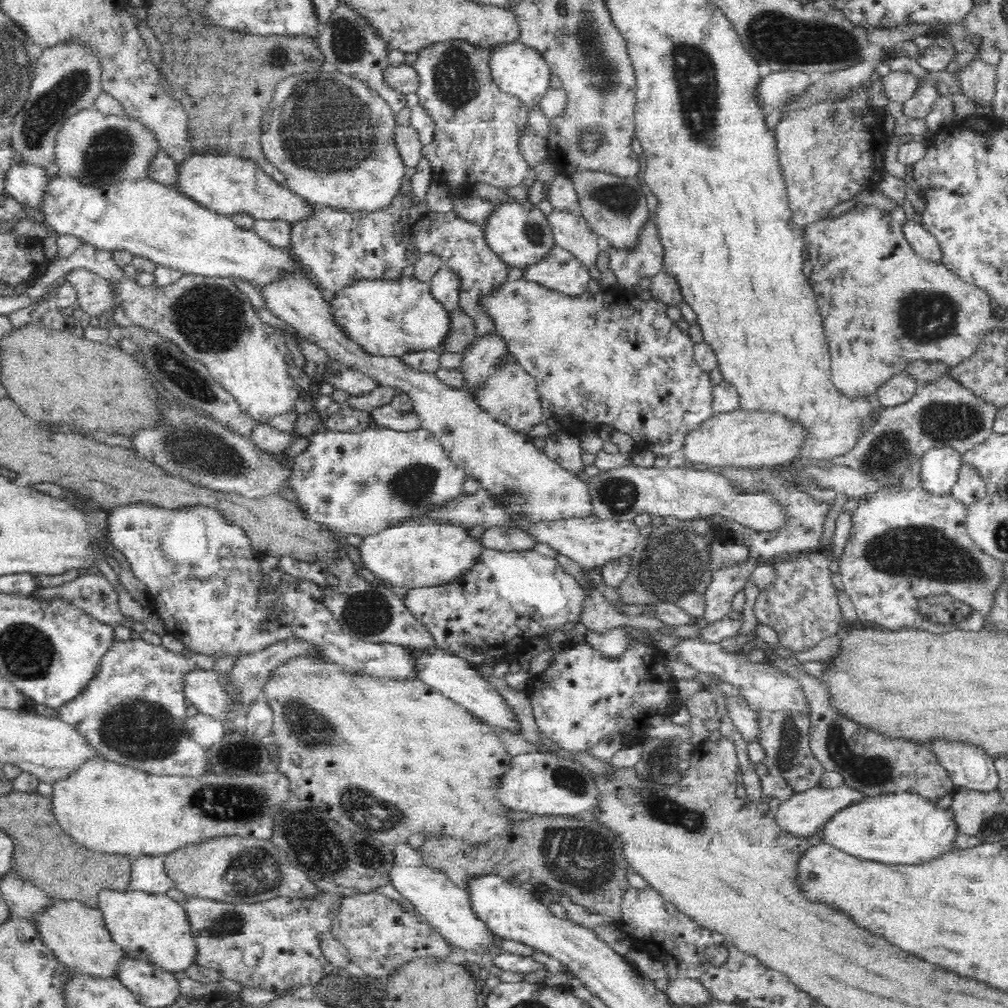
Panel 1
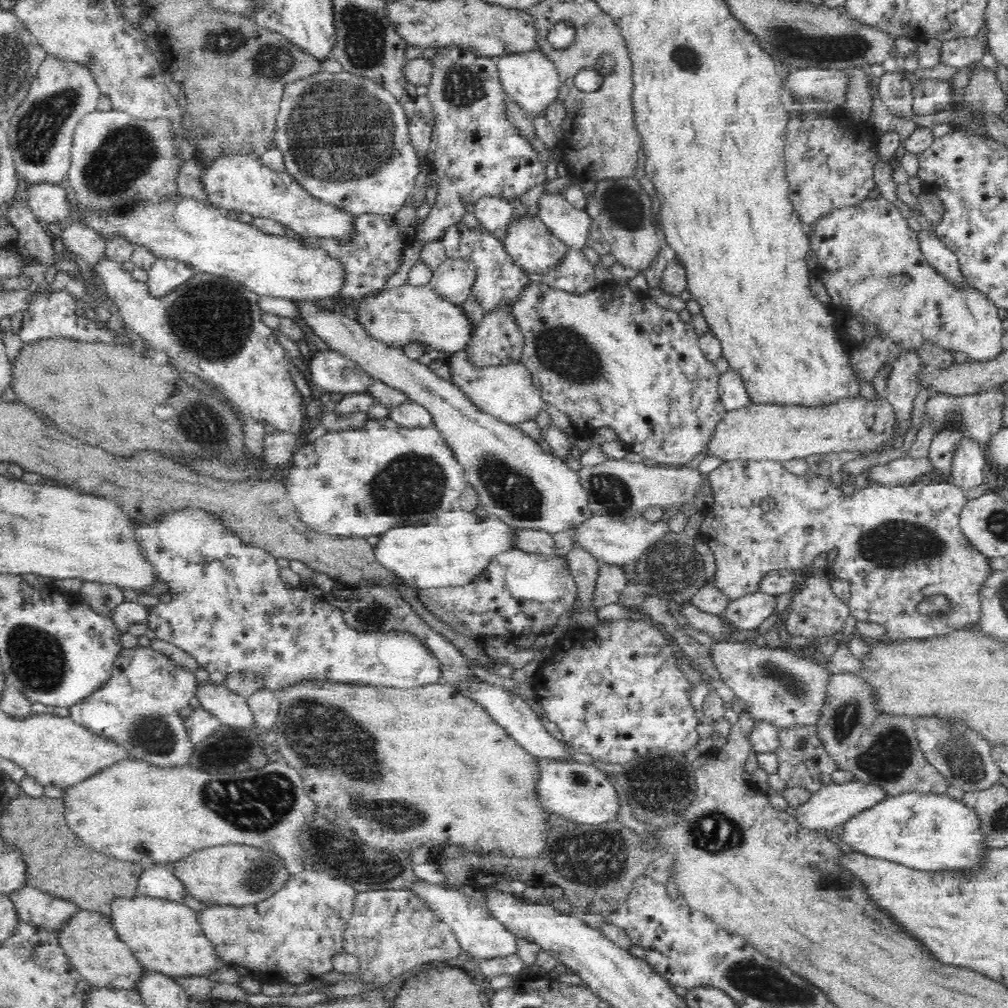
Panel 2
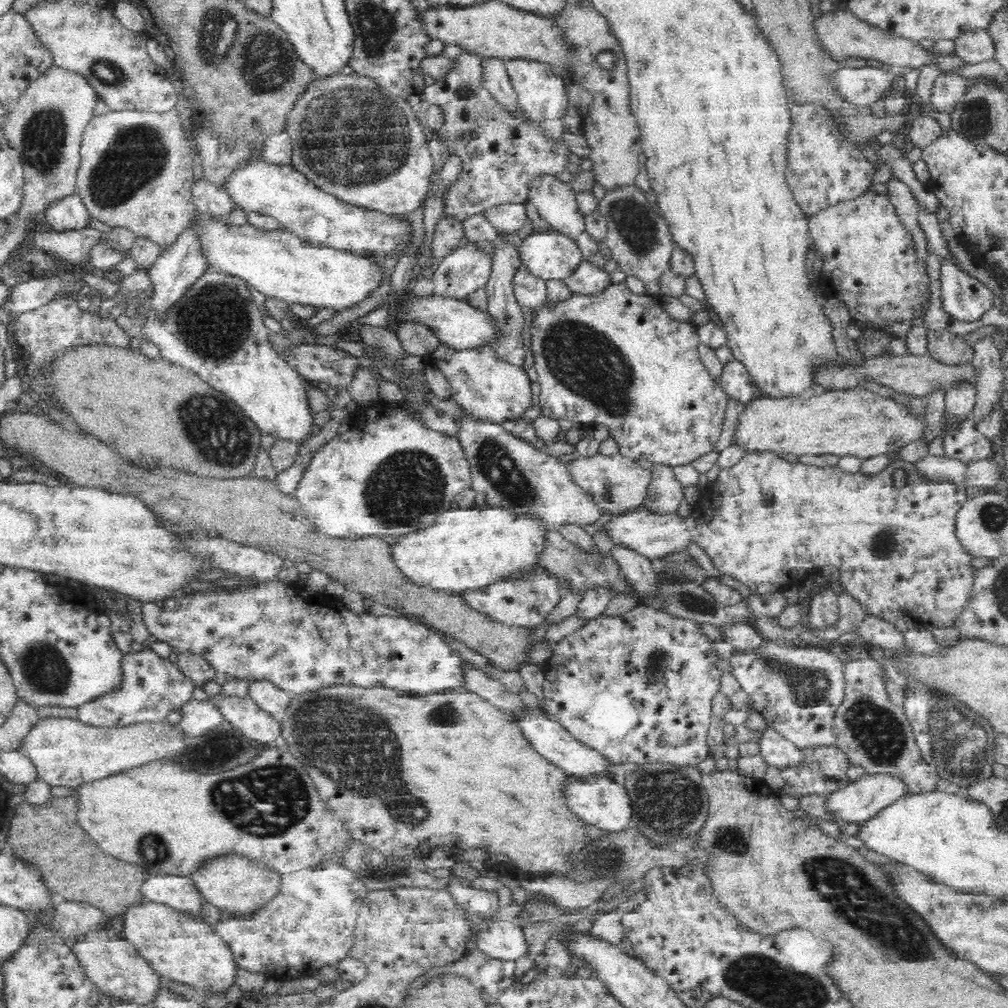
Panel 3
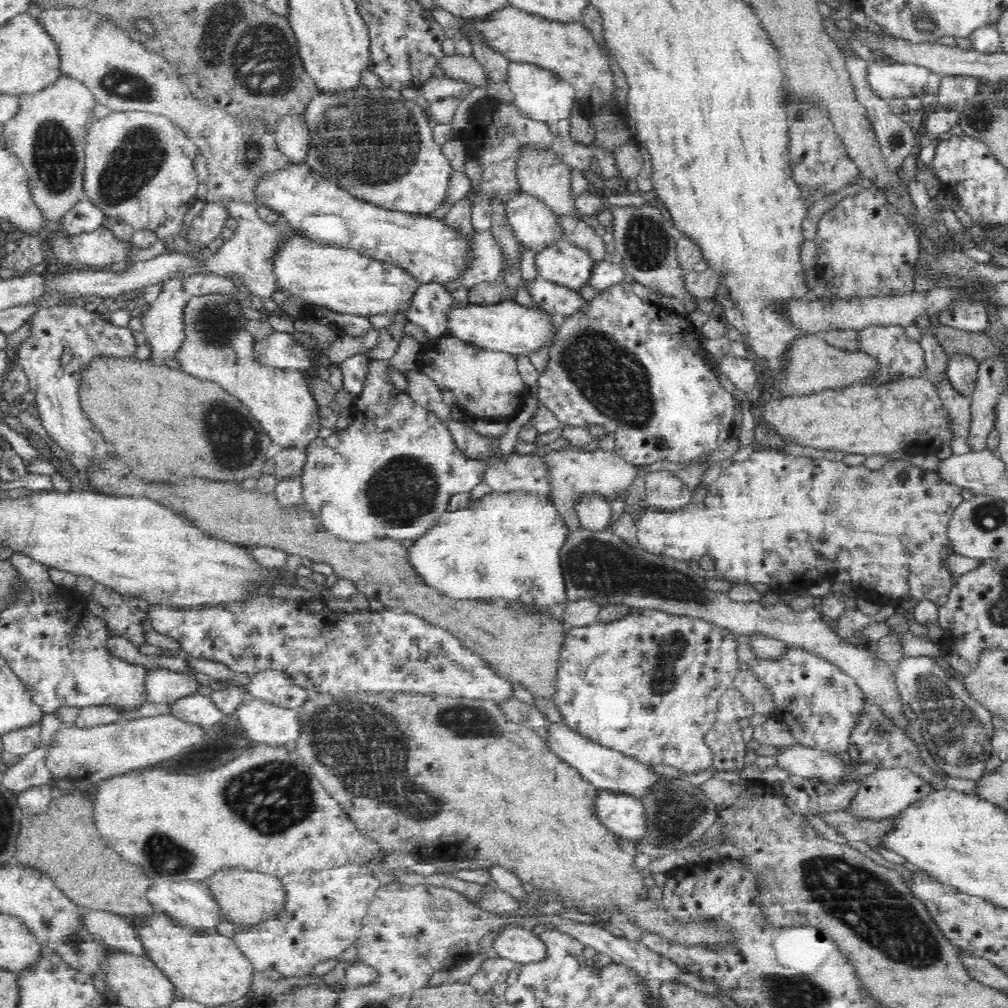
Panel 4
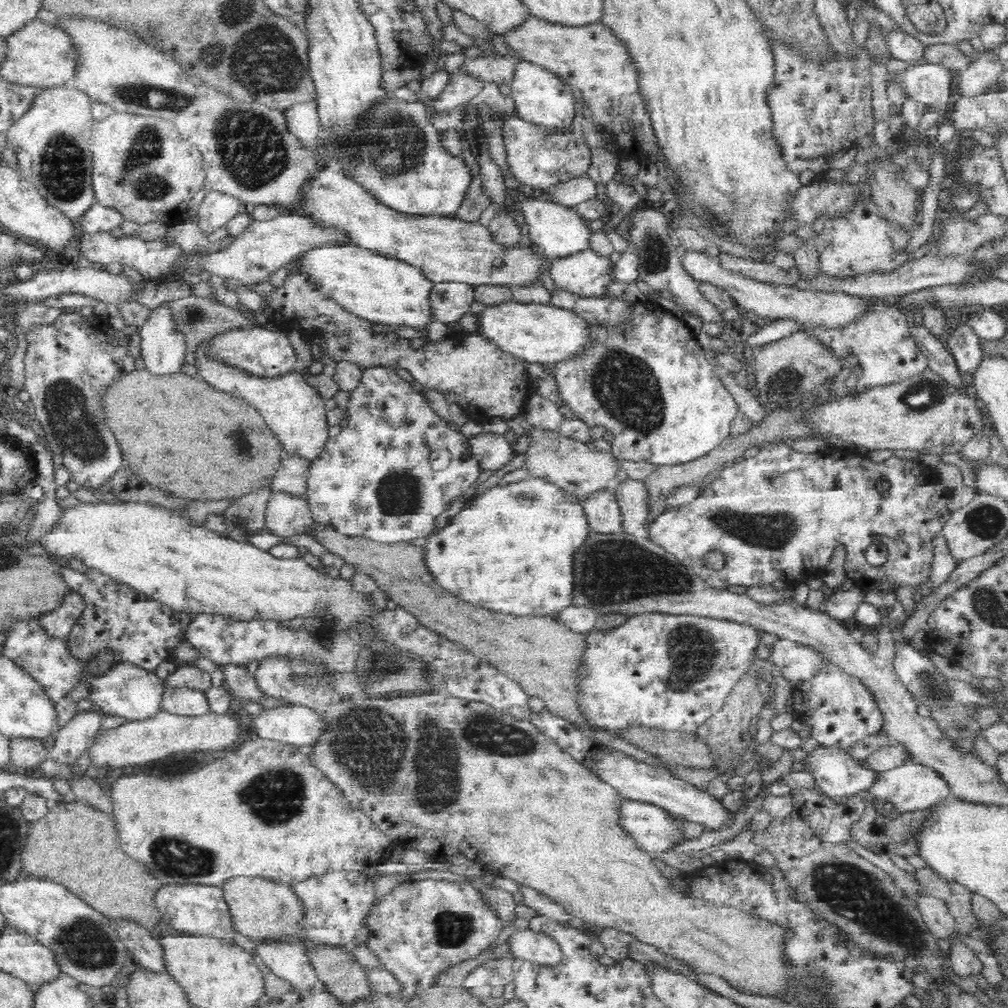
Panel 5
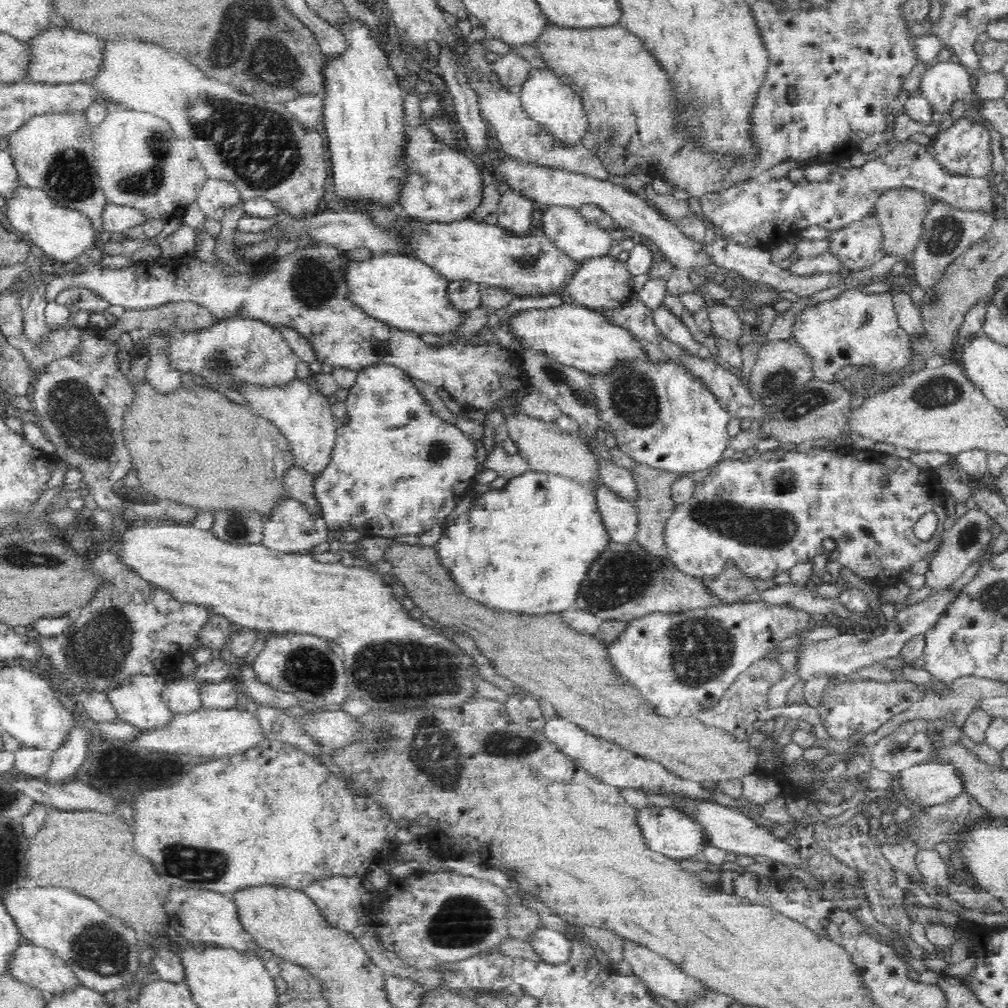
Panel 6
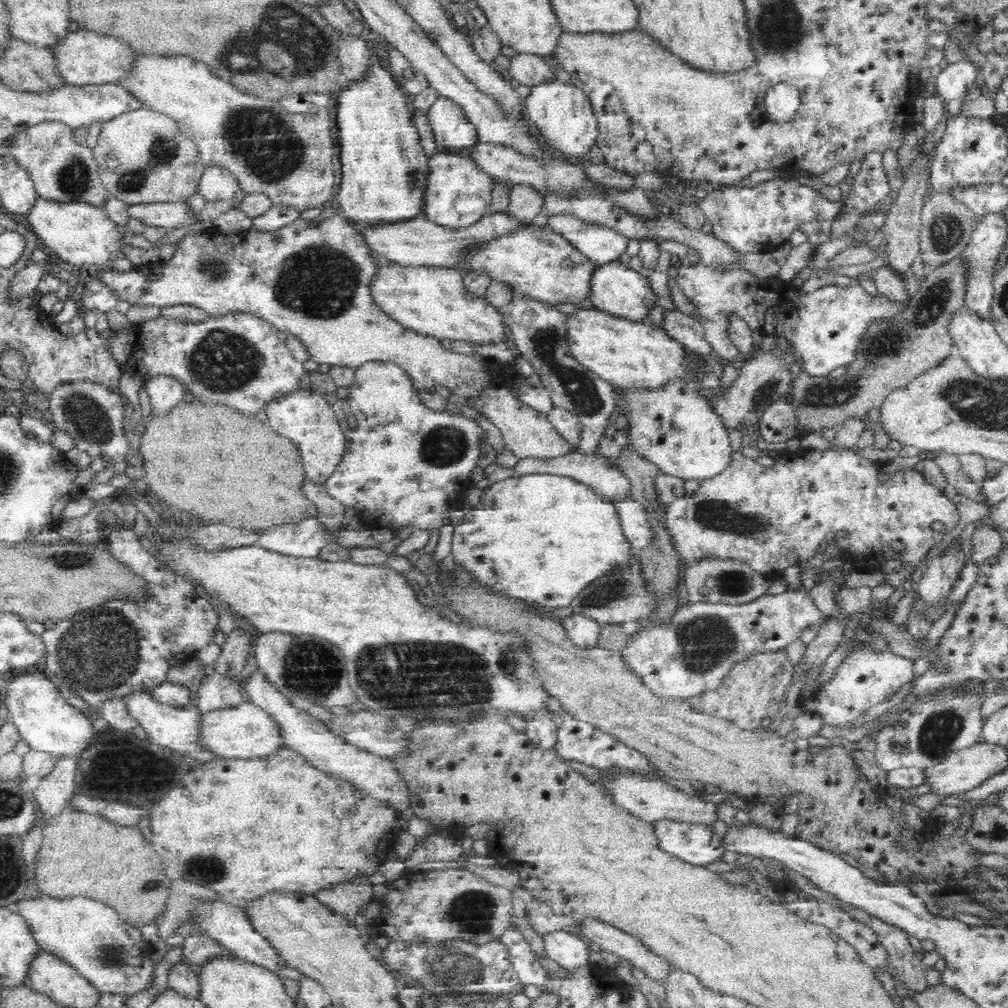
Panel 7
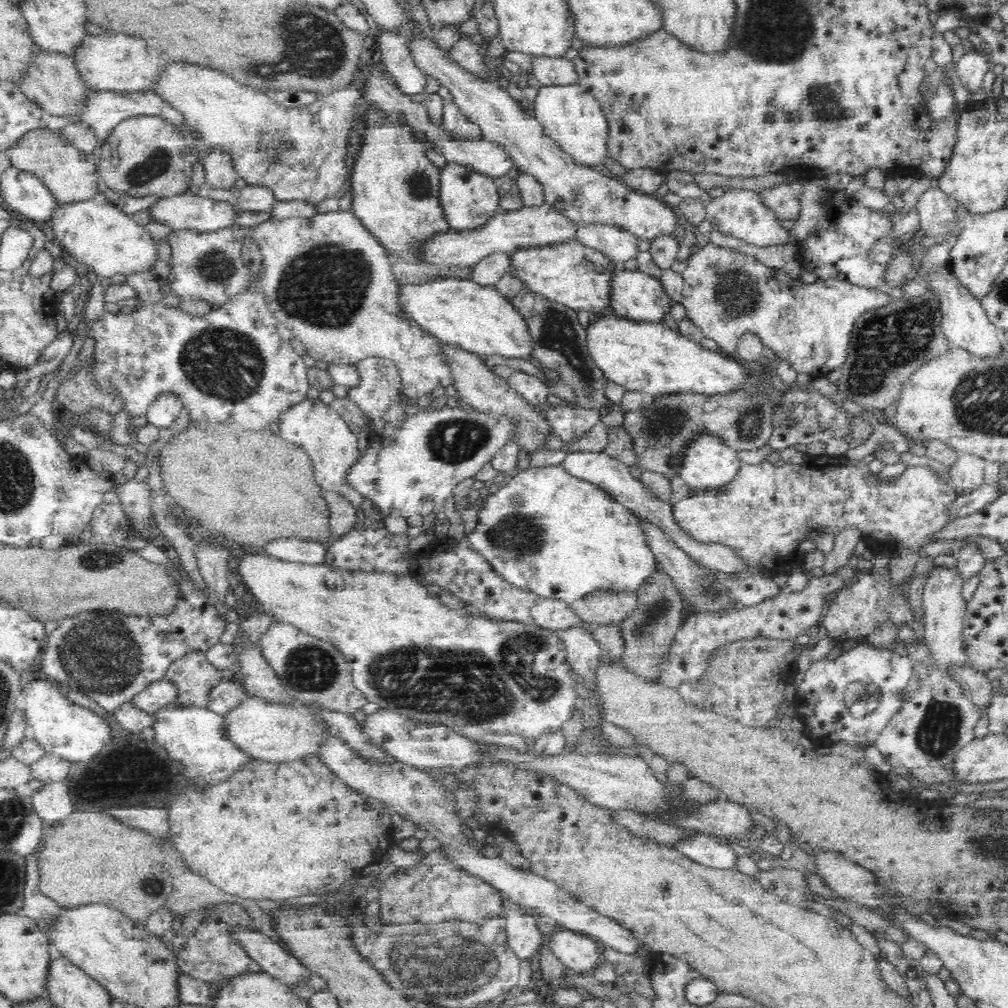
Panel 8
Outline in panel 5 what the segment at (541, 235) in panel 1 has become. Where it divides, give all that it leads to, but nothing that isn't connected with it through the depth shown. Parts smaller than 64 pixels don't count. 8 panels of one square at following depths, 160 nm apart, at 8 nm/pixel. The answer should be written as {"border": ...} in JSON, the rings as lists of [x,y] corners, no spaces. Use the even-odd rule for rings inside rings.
{"border":[[[592,249],[564,259],[554,259],[551,278],[558,289],[577,297],[606,297],[612,278],[613,263],[610,257],[600,256]]]}

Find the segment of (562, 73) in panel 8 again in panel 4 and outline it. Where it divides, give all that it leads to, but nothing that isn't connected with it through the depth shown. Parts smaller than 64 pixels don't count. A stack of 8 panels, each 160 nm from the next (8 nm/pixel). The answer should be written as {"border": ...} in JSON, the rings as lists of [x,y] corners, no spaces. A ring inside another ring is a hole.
{"border":[[[450,55],[440,60],[439,67],[444,70],[443,76],[454,78],[470,84],[472,87],[488,86],[488,71],[478,59],[471,56]]]}

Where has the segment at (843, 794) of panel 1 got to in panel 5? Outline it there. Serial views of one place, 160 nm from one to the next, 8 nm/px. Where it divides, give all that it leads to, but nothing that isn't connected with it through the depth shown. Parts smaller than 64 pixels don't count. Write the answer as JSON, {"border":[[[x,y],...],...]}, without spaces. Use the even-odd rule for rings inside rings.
{"border":[[[914,762],[906,763],[886,772],[877,773],[876,782],[868,790],[874,796],[873,802],[880,802],[883,806],[890,806],[899,812],[924,810],[942,804],[952,797],[948,781],[929,766],[919,765]]]}

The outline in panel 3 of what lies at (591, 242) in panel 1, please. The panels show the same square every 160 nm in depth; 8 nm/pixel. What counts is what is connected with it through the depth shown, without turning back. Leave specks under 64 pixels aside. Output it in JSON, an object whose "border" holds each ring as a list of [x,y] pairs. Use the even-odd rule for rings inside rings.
{"border":[[[536,174],[528,182],[528,200],[557,230],[576,240],[584,232],[585,214],[579,210],[576,192],[553,174]]]}

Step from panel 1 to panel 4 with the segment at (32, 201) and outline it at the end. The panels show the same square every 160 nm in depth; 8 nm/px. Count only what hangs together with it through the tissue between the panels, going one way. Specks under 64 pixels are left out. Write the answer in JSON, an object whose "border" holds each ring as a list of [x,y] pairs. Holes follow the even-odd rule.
{"border":[[[83,198],[61,219],[60,223],[62,223],[68,234],[78,234],[102,227],[106,218],[107,216],[102,209],[87,198]]]}

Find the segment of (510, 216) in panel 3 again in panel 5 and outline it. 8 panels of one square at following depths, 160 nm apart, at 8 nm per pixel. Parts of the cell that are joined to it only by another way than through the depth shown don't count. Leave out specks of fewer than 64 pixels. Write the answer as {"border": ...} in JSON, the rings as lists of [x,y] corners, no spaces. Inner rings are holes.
{"border":[[[527,197],[518,204],[518,209],[522,212],[526,222],[526,241],[533,244],[549,259],[564,259],[592,248],[592,234],[597,226],[585,220],[576,208]]]}

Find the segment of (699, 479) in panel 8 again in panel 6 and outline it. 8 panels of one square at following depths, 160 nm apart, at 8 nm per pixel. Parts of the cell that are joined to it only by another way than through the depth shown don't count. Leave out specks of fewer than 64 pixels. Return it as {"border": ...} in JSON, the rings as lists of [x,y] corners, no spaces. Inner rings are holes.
{"border":[[[648,360],[620,366],[606,377],[592,376],[603,424],[610,425],[622,453],[636,463],[693,475],[722,460],[730,442],[727,428],[732,416],[683,364]]]}

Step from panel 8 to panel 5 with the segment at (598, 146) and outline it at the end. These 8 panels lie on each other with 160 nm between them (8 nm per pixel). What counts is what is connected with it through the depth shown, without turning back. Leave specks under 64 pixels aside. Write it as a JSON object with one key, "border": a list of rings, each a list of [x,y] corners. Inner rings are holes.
{"border":[[[518,60],[515,63],[516,74],[511,84],[511,96],[514,99],[515,114],[520,118],[546,128],[551,134],[567,134],[576,118],[576,104],[570,85],[558,75],[537,64]]]}

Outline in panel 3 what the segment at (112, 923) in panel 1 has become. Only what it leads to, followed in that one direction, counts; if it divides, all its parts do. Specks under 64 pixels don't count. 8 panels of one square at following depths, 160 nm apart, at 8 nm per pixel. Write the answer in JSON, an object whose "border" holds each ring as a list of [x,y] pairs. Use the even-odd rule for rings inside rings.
{"border":[[[145,902],[140,906],[130,906],[119,919],[119,924],[124,939],[136,947],[140,956],[144,957],[164,980],[188,984],[193,990],[205,992],[207,997],[210,994],[224,994],[236,985],[240,968],[232,954],[230,945],[215,933],[213,927],[209,927],[200,918],[181,913],[166,905]]]}

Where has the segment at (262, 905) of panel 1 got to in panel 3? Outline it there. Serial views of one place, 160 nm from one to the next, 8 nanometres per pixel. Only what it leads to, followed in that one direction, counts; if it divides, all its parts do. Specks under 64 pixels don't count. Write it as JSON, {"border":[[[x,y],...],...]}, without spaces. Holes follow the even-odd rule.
{"border":[[[336,861],[329,862],[323,866],[303,869],[291,874],[282,875],[280,891],[268,905],[264,906],[264,908],[260,908],[260,910],[256,910],[254,914],[246,914],[243,916],[228,914],[222,911],[219,919],[220,921],[216,926],[213,926],[213,928],[215,933],[221,938],[224,938],[224,941],[230,945],[232,954],[234,955],[236,963],[238,963],[240,969],[250,970],[252,972],[263,972],[268,975],[269,979],[276,980],[292,980],[295,978],[302,978],[303,976],[314,976],[314,974],[317,974],[318,970],[322,967],[326,965],[336,965],[340,960],[344,960],[344,958],[349,956],[352,945],[355,941],[354,934],[357,928],[359,910],[360,907],[364,905],[369,892],[367,885],[352,870],[349,870],[346,866],[342,866],[342,864],[338,864]]]}

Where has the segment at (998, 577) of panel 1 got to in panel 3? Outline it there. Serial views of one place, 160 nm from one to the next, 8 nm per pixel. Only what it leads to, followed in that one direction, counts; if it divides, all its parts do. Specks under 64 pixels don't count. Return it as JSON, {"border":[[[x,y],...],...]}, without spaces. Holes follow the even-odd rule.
{"border":[[[748,452],[735,466],[724,468],[720,472],[720,481],[723,481],[722,492],[720,493],[720,510],[704,512],[704,514],[692,511],[690,516],[680,516],[678,513],[658,514],[649,511],[644,504],[634,508],[632,511],[620,514],[608,524],[606,533],[612,539],[614,546],[617,544],[626,545],[636,549],[636,552],[646,555],[648,558],[664,558],[668,554],[682,554],[688,544],[700,546],[712,560],[714,568],[720,573],[728,574],[736,580],[744,583],[756,595],[772,594],[774,592],[786,592],[792,588],[800,589],[802,580],[806,580],[806,575],[817,569],[825,571],[827,567],[838,568],[842,575],[841,582],[845,592],[852,595],[864,608],[866,614],[886,619],[894,623],[900,631],[906,632],[909,628],[920,630],[930,630],[932,628],[944,628],[952,626],[953,618],[964,608],[968,600],[968,593],[972,586],[975,569],[970,564],[972,556],[964,550],[956,536],[956,516],[960,507],[966,502],[967,493],[965,487],[959,484],[948,482],[934,482],[932,479],[924,477],[915,462],[905,462],[893,457],[889,466],[874,475],[864,474],[864,472],[844,472],[838,466],[813,466],[812,464],[800,462],[786,462],[774,452]],[[902,469],[906,472],[906,485],[902,488],[894,487],[893,474],[896,470]]]}

